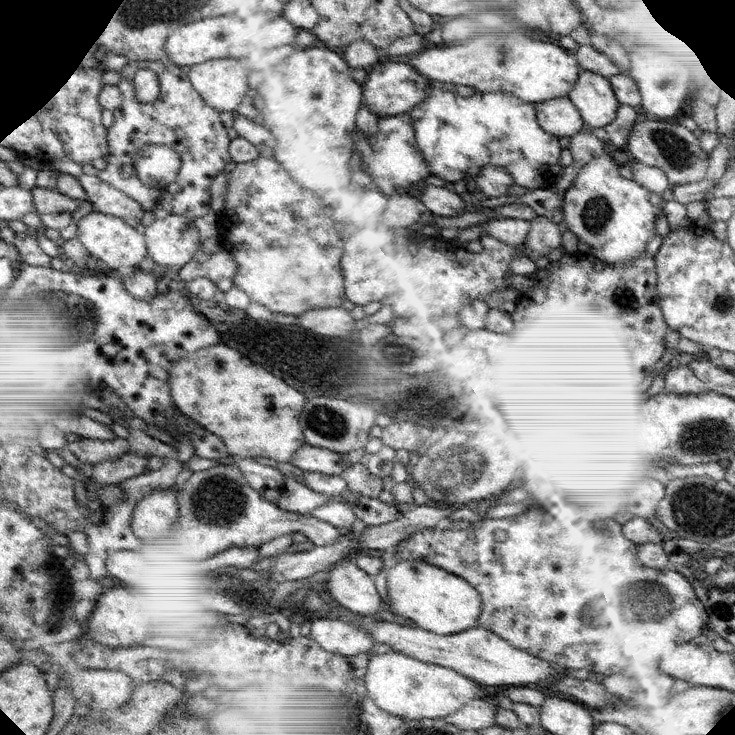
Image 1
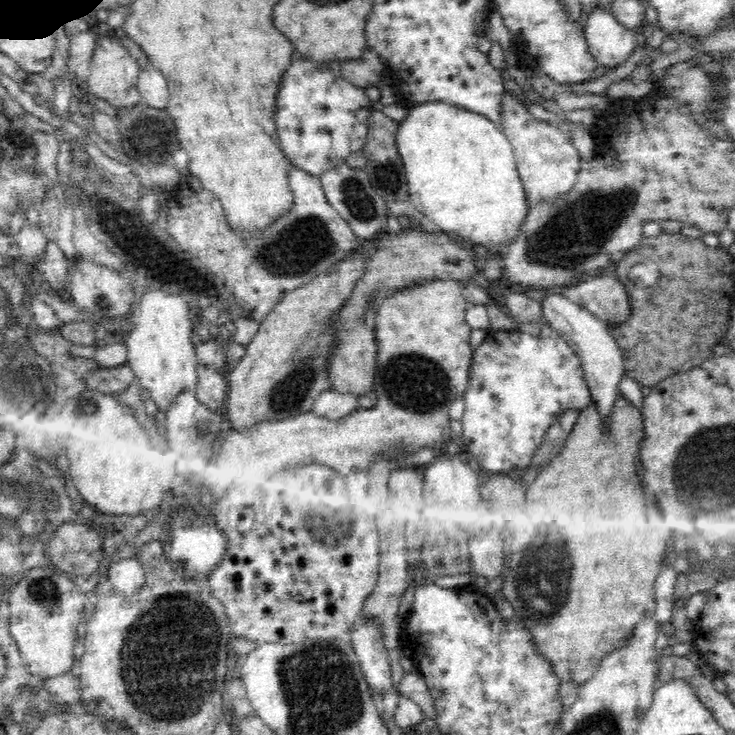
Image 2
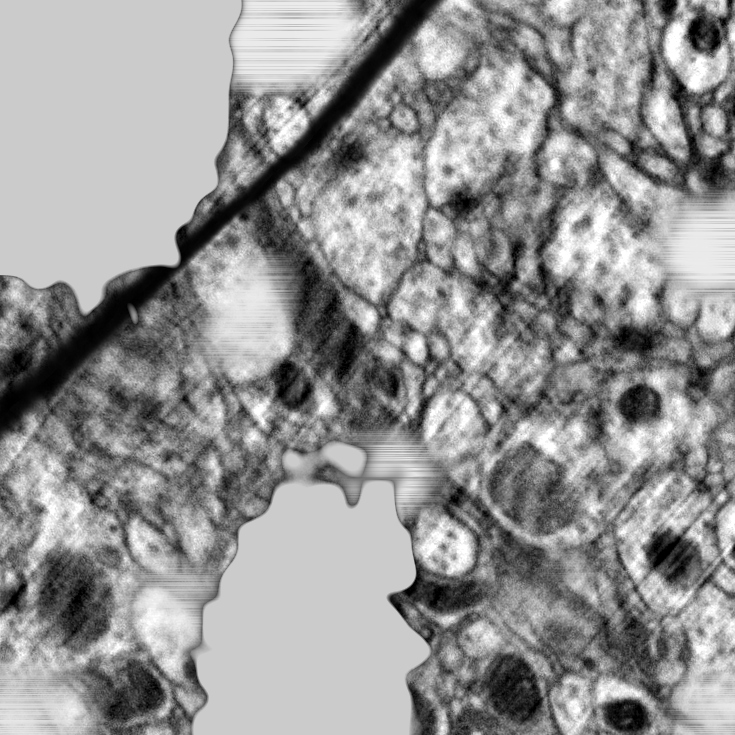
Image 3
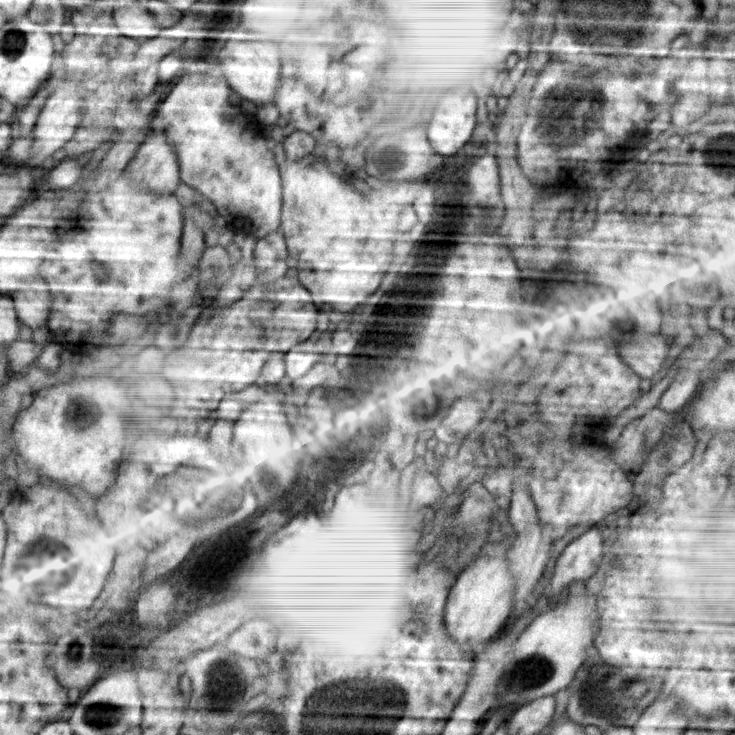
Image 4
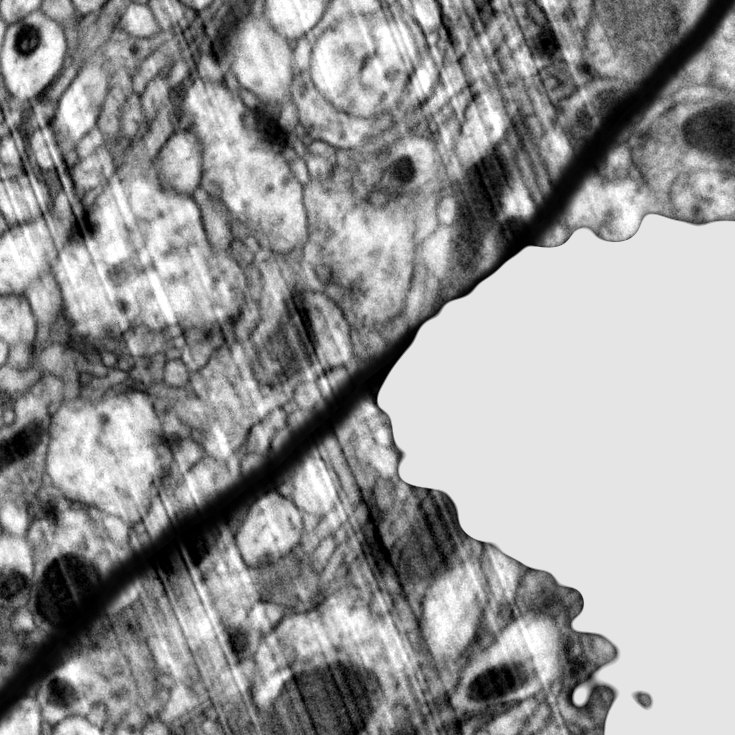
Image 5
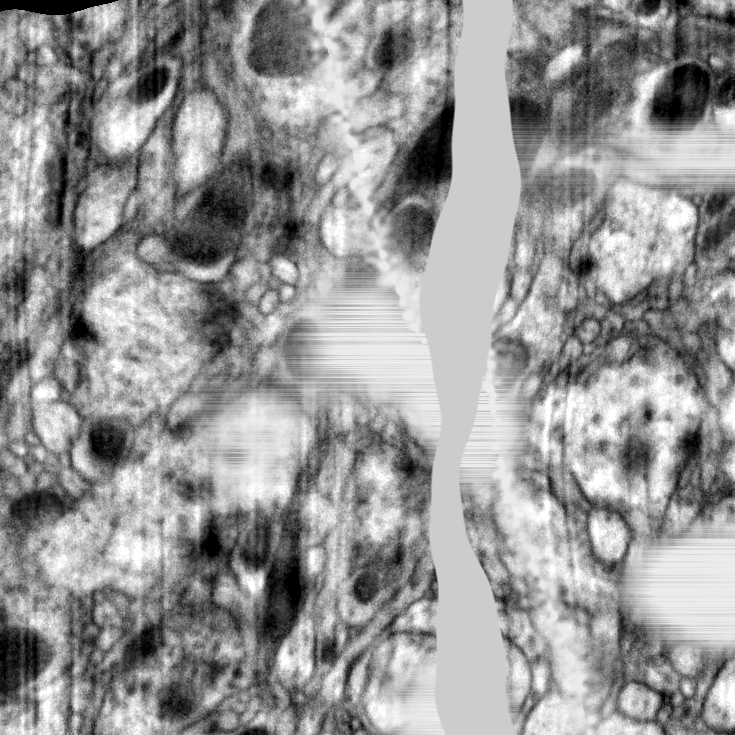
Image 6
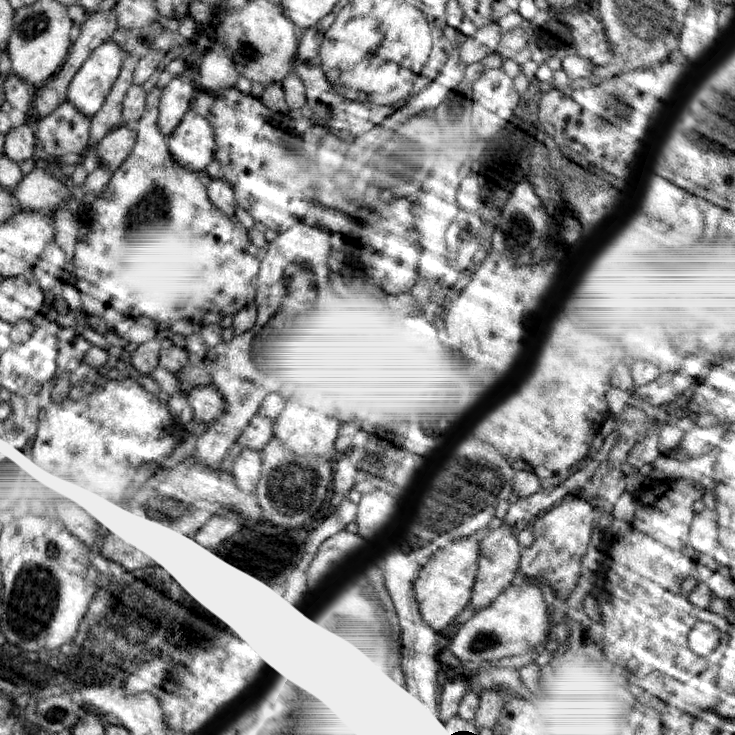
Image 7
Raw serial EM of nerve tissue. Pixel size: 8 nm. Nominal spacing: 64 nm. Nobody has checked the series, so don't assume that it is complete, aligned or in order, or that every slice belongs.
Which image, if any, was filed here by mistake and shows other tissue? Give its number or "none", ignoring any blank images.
2

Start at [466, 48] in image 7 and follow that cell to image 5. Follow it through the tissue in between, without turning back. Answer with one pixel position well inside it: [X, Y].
[486, 42]

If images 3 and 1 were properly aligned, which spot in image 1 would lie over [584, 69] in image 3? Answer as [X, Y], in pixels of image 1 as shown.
[338, 13]

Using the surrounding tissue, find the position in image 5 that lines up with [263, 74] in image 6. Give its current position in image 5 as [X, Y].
[365, 667]

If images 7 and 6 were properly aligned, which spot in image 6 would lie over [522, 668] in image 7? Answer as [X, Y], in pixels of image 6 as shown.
[119, 69]

